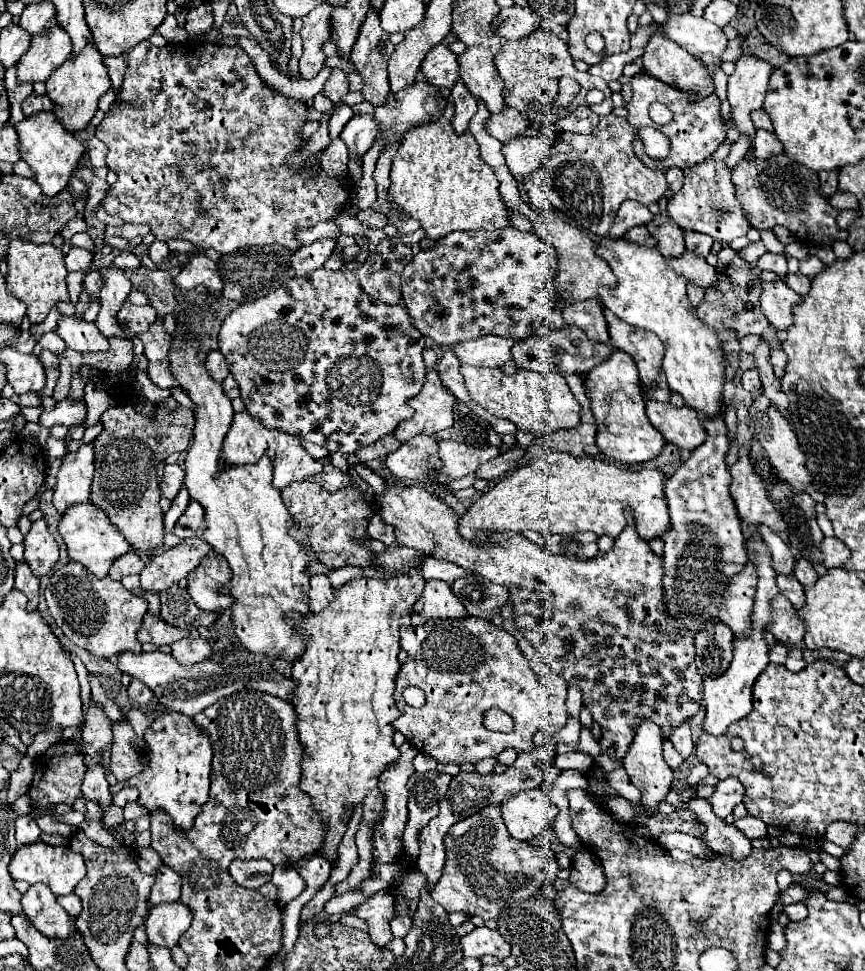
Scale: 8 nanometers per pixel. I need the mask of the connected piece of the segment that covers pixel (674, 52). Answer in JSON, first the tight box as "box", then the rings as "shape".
{"box":[643,26,715,98],"shape":[[[655,26],[655,32],[653,36],[649,38],[647,46],[645,46],[645,54],[643,54],[643,68],[647,70],[647,74],[655,76],[657,80],[663,80],[667,84],[673,84],[681,90],[687,90],[687,92],[693,92],[697,94],[699,98],[701,96],[707,96],[715,90],[713,86],[713,78],[707,74],[703,62],[697,62],[697,58],[693,54],[687,54],[687,50],[679,48],[677,42],[671,42],[665,34],[663,34],[663,28],[661,26]]]}

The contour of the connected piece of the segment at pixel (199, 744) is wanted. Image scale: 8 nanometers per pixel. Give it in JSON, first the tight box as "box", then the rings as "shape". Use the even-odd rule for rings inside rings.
{"box":[125,712,213,830],"shape":[[[165,712],[145,730],[143,740],[147,742],[145,766],[137,776],[129,778],[125,784],[139,790],[139,800],[137,802],[147,806],[149,812],[153,812],[157,808],[163,808],[173,818],[177,828],[189,830],[193,826],[193,818],[197,816],[197,812],[201,810],[201,806],[209,798],[209,772],[211,772],[213,752],[211,752],[207,732],[201,726],[195,726],[195,722],[189,716],[183,716],[179,712]]]}

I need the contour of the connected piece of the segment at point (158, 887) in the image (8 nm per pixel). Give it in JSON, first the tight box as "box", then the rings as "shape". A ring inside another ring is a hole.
{"box":[149,866,181,904],"shape":[[[159,866],[155,874],[155,884],[151,888],[149,904],[163,904],[163,902],[175,902],[181,894],[181,878],[171,870],[169,866]]]}

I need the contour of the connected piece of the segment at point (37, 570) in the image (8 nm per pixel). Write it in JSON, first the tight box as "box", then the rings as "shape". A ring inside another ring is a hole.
{"box":[25,520,59,578],"shape":[[[45,520],[33,522],[31,530],[25,534],[25,562],[29,564],[31,572],[41,578],[47,574],[59,558],[59,546],[49,532]]]}

